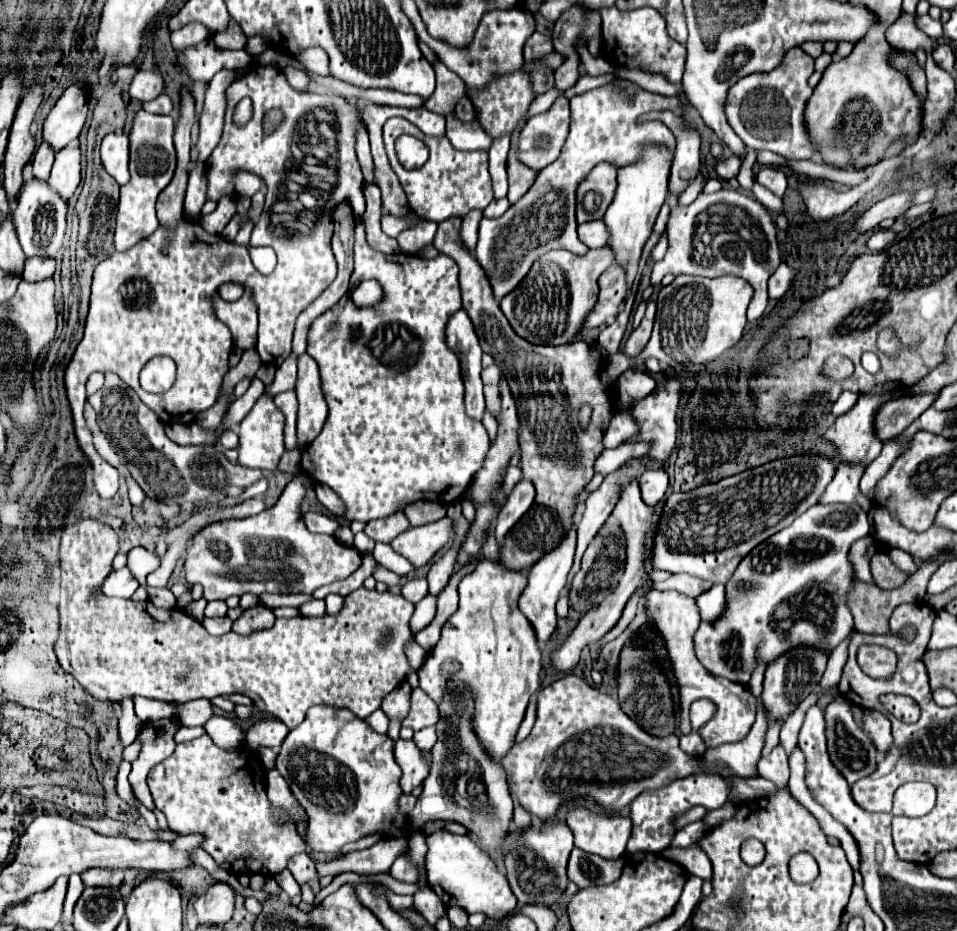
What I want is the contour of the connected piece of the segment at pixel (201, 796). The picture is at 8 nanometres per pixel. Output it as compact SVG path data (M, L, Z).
M203 735L193 741L179 743L165 761L155 765L147 777L153 801L157 809L167 817L167 823L179 835L201 833L205 835L203 849L229 873L263 873L275 875L287 867L287 859L295 853L307 851L303 837L297 833L297 827L291 821L279 823L281 811L275 809L265 793L263 783L265 771L255 759L255 753L249 753L245 745L237 751L219 749L209 735Z

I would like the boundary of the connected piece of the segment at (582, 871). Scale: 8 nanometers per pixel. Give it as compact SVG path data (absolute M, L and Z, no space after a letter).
M573 849L571 857L569 857L569 865L567 865L567 875L569 875L569 881L573 881L581 889L585 889L591 885L613 883L615 879L619 879L623 865L625 865L623 857L609 861L599 855L591 855L581 849Z

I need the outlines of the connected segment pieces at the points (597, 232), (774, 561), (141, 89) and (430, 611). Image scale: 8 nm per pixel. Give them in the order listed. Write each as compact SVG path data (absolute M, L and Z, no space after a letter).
M603 221L595 223L583 223L579 225L579 239L589 247L589 249L599 249L607 245L607 227Z
M833 503L815 505L795 519L789 527L775 533L767 541L759 543L751 555L747 555L735 575L727 583L727 615L719 623L701 623L695 633L695 653L701 665L719 677L735 683L749 683L757 659L769 663L775 655L787 651L787 647L797 647L799 643L811 643L813 647L827 647L833 651L843 637L853 631L853 615L847 605L853 587L853 565L847 559L849 547L872 533L867 513L859 503Z
M137 71L131 81L129 95L141 103L153 101L163 93L163 77L157 71Z
M425 597L417 603L417 609L411 617L411 631L421 631L431 623L431 619L435 617L435 601L435 597Z

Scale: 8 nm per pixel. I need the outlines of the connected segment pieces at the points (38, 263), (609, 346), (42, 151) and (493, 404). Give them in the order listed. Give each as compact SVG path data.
M27 259L23 279L29 283L39 283L45 279L51 279L55 273L55 261L53 259Z
M623 309L615 323L611 323L609 327L605 327L599 335L599 345L607 351L607 353L617 353L621 349L621 341L623 341L623 335L625 335L625 329L627 329L627 323L629 323L629 313L631 309Z
M41 143L37 153L33 155L31 165L33 165L33 177L39 181L47 181L51 165L53 165L53 155L51 155L51 149L47 147L47 143Z
M484 385L483 388L487 409L497 415L501 411L501 395L498 385Z

